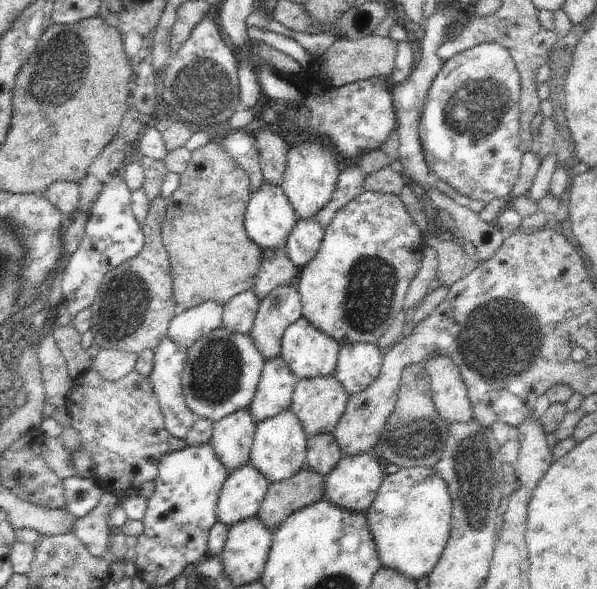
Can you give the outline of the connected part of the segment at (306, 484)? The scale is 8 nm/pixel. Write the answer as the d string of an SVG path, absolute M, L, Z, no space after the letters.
M303 467L288 480L270 483L257 517L273 533L294 511L312 506L323 498L324 479Z

